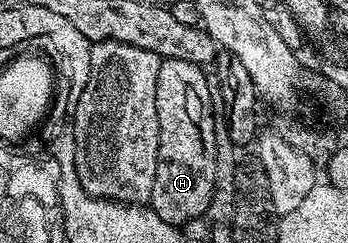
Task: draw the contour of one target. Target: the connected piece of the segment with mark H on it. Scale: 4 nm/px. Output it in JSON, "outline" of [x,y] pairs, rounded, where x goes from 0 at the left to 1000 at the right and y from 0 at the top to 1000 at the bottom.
{"outline":[[[468,247],[460,305],[448,321],[448,469],[460,502],[460,584],[454,588],[454,679],[437,765],[428,852],[440,856],[471,914],[503,930],[532,930],[552,897],[575,897],[609,831],[615,753],[626,728],[626,638],[621,634],[621,535],[615,453],[621,432],[598,387],[595,300],[572,267],[537,247]]]}

